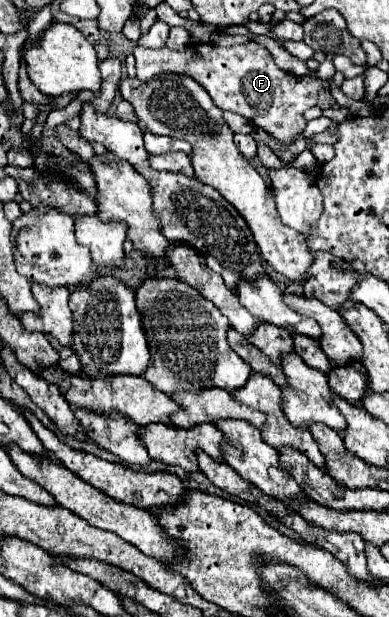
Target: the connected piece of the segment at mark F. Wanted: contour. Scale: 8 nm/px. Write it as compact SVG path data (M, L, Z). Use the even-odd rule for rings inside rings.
M254 41L232 47L186 45L182 51L172 51L168 47L146 49L136 45L134 57L138 79L148 81L160 71L190 75L208 91L216 107L250 119L256 127L264 129L282 145L290 145L292 141L296 141L298 135L302 135L306 127L304 119L306 109L310 107L332 109L336 103L332 93L324 89L320 79L296 77L292 73L278 69L272 55Z

